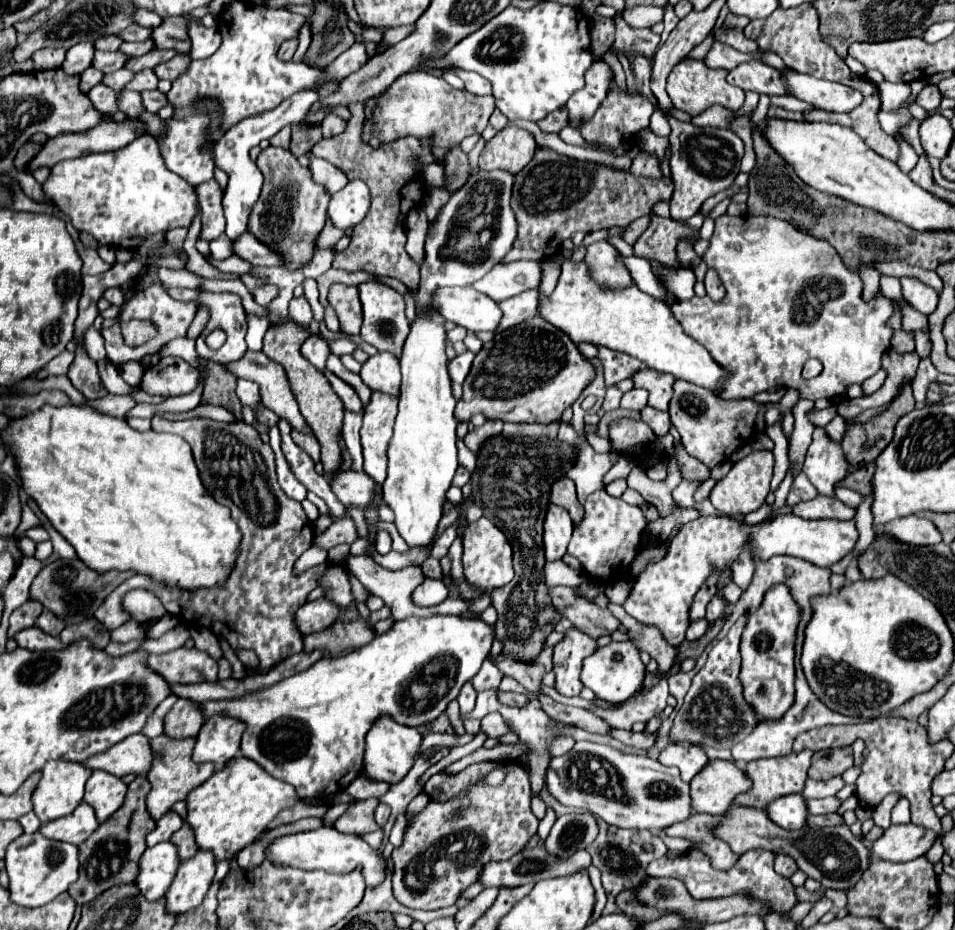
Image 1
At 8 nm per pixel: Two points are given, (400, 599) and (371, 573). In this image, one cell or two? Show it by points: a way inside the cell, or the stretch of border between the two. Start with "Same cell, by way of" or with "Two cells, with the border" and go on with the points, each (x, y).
Same cell, by way of (383, 589)

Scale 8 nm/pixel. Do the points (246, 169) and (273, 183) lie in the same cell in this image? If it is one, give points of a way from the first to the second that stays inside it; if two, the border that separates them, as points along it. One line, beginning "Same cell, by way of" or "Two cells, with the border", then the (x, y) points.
Two cells, with the border (249, 231), (249, 217), (254, 209), (254, 204), (259, 200), (263, 186), (263, 174), (255, 162)

